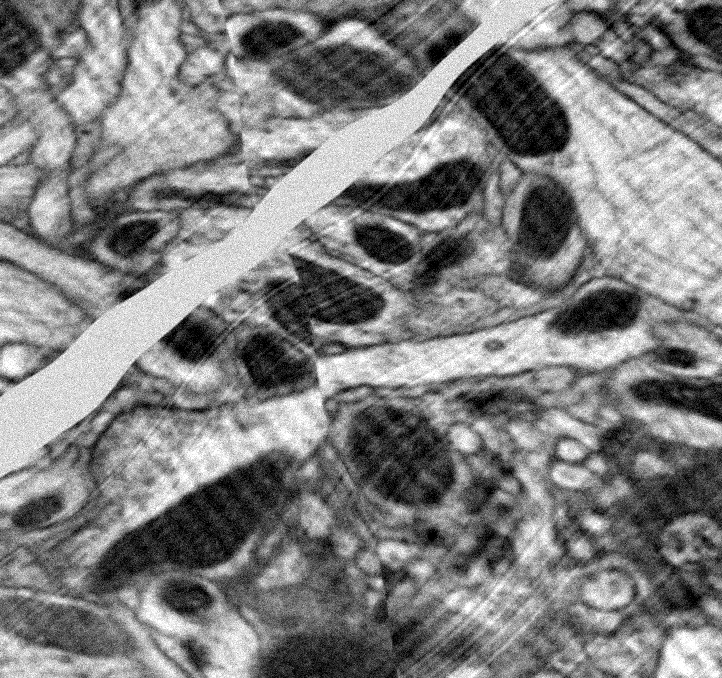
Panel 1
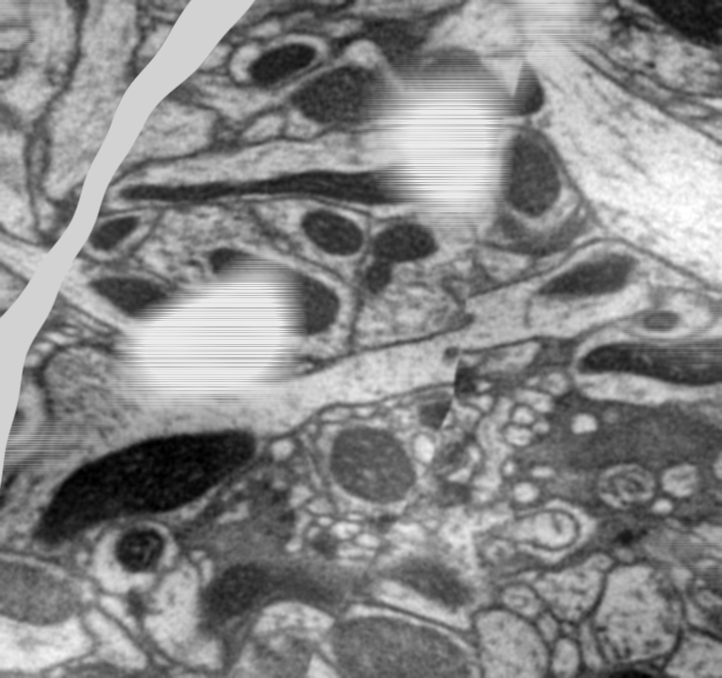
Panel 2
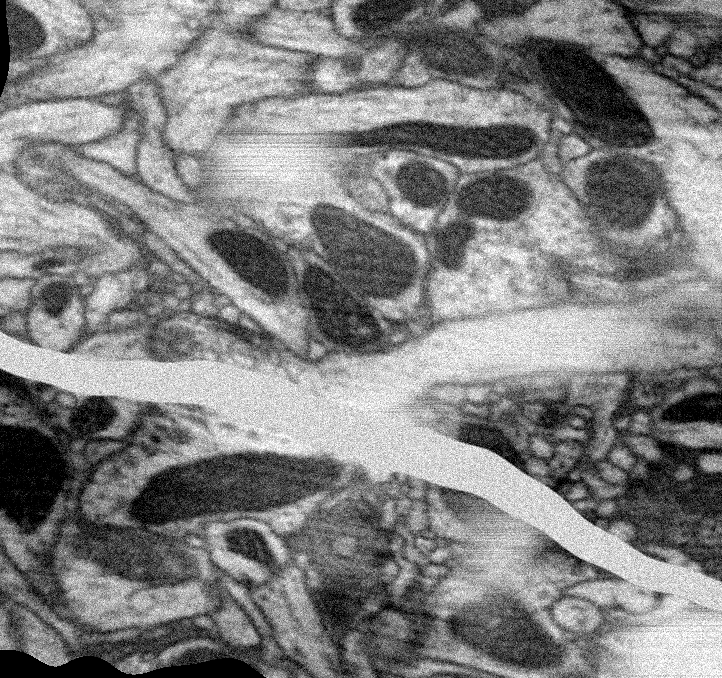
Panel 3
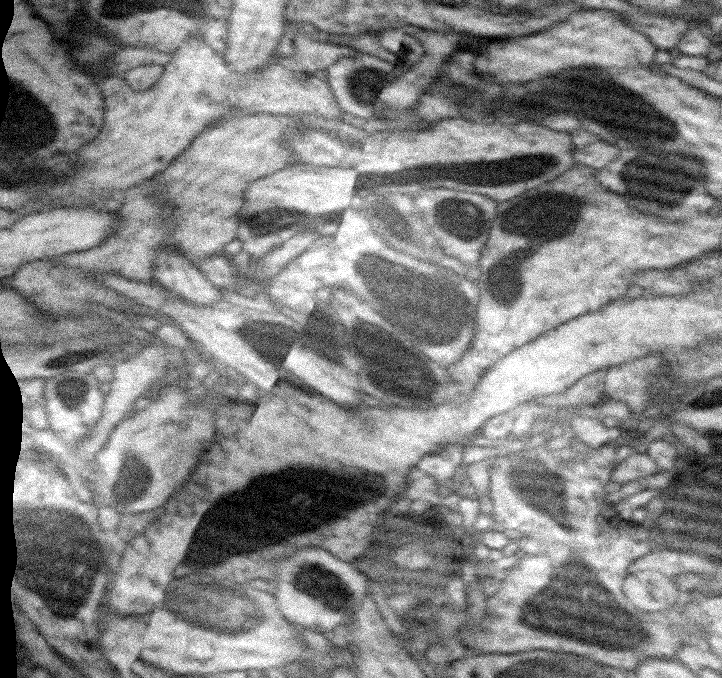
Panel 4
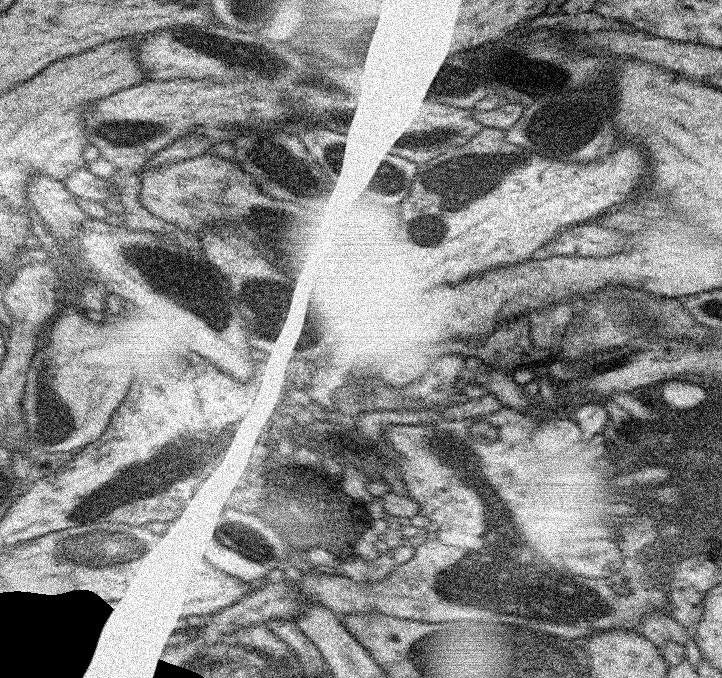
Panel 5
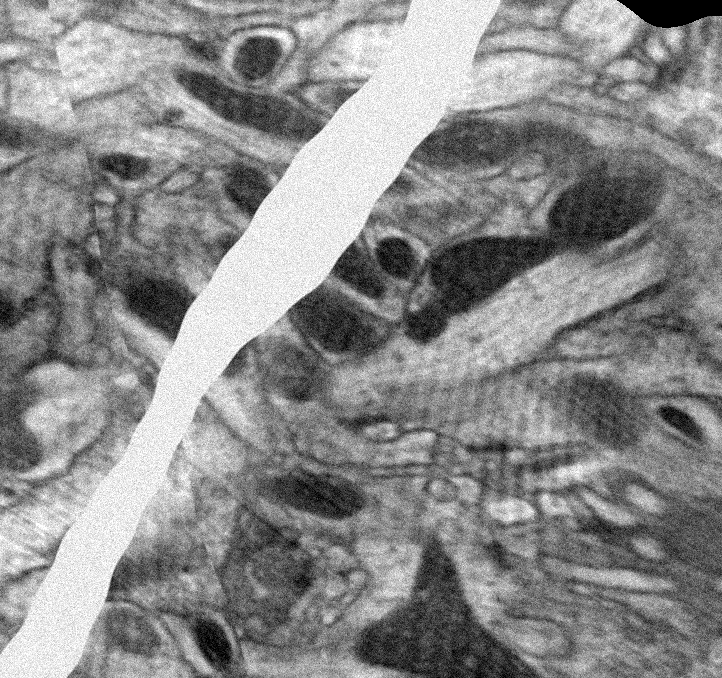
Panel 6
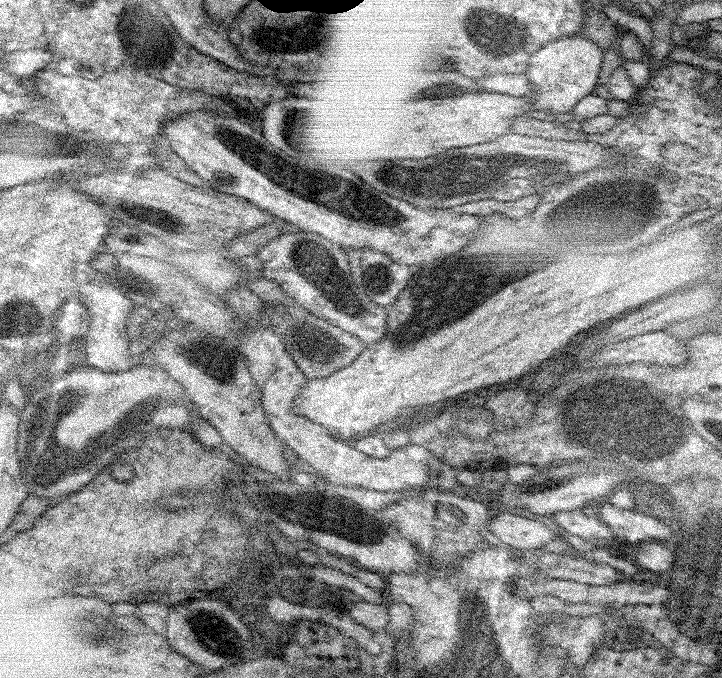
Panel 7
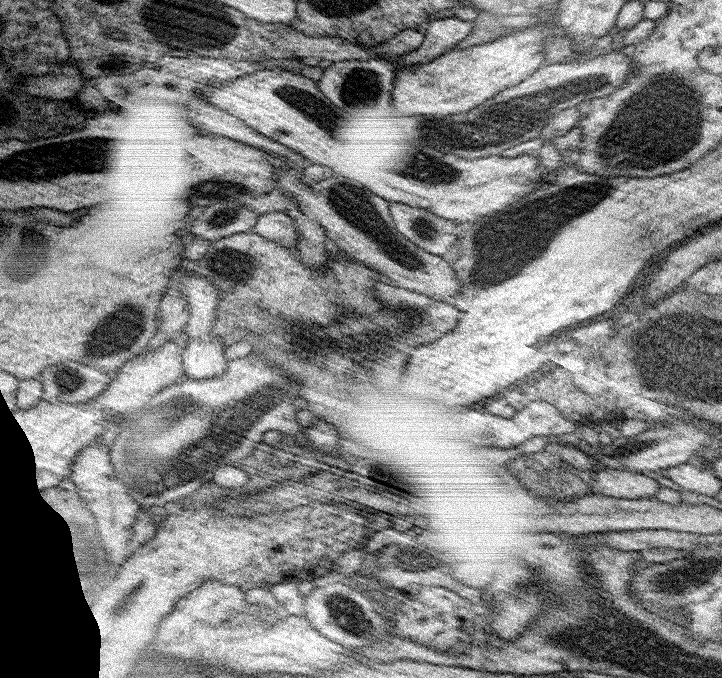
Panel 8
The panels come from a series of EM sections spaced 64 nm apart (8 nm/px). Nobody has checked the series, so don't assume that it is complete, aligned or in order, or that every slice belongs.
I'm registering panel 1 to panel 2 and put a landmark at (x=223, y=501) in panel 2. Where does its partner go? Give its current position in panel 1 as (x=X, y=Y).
(x=266, y=555)

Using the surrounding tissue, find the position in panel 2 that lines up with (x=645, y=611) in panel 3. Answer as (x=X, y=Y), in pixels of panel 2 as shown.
(x=562, y=544)

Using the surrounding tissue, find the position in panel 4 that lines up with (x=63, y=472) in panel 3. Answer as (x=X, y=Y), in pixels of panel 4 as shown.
(x=100, y=555)

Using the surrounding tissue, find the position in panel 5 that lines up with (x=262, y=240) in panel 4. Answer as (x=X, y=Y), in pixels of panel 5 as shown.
(x=126, y=151)

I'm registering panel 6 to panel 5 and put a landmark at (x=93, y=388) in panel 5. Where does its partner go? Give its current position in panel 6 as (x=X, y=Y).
(x=61, y=427)

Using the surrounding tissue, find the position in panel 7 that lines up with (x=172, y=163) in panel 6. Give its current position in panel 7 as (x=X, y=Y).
(x=232, y=231)

